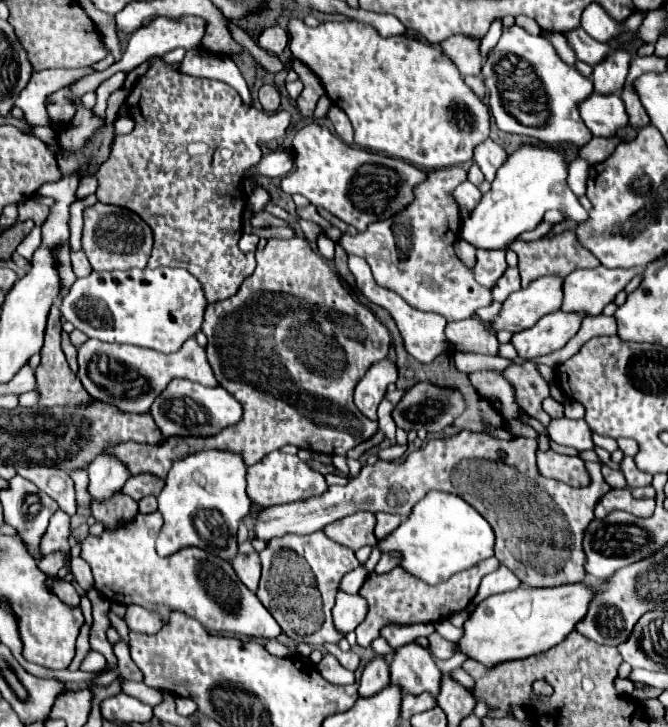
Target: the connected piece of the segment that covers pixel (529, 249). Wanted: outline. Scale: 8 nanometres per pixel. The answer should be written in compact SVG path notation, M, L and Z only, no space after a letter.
M564 233L558 237L552 237L552 239L540 239L540 241L530 241L530 243L514 241L510 245L510 249L516 251L516 255L518 255L518 269L520 269L520 277L522 277L522 287L528 287L530 281L534 281L536 277L548 275L548 273L558 273L558 275L566 277L574 269L592 269L600 263L592 253L588 253L576 241L576 235L564 235Z

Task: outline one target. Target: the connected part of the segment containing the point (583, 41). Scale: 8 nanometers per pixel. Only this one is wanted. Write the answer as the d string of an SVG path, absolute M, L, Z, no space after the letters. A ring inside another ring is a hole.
M582 27L580 29L574 29L574 33L564 33L564 37L566 37L568 47L574 51L576 59L580 59L580 61L584 61L588 65L596 65L610 51L610 45L600 43L600 41L588 37Z

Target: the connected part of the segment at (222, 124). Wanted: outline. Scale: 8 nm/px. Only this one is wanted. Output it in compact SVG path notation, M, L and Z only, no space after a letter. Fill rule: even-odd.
M150 57L148 71L134 83L126 97L128 115L136 123L134 131L114 137L110 157L94 175L98 179L96 195L102 203L128 207L150 225L154 231L154 249L148 261L150 269L188 269L200 281L206 301L216 303L232 297L242 281L256 269L254 253L244 253L238 247L238 237L242 235L242 209L246 207L246 193L240 185L250 167L260 163L260 143L284 137L290 125L290 113L278 111L266 115L264 111L246 105L238 91L228 83L184 75L178 67L180 63L172 65L162 61L162 57Z

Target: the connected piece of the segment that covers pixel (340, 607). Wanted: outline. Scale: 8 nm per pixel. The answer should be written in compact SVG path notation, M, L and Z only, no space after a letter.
M338 591L336 595L336 605L332 609L332 617L334 617L334 625L340 633L350 633L354 631L366 617L368 605L366 599L358 593L342 593Z

